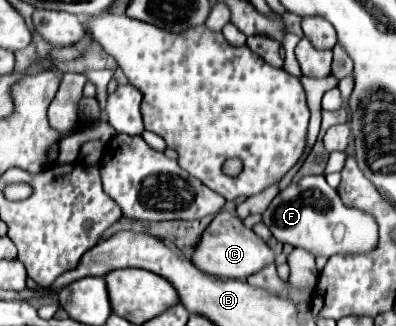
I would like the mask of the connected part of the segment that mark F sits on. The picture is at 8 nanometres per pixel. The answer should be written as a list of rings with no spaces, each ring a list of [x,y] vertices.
[[[304,176],[298,182],[286,186],[264,210],[262,222],[270,228],[274,238],[282,244],[292,244],[310,250],[314,256],[334,256],[334,254],[352,254],[368,252],[376,246],[378,226],[370,214],[364,214],[354,208],[354,226],[350,220],[350,208],[340,202],[340,196],[334,188],[328,186],[324,176]]]

